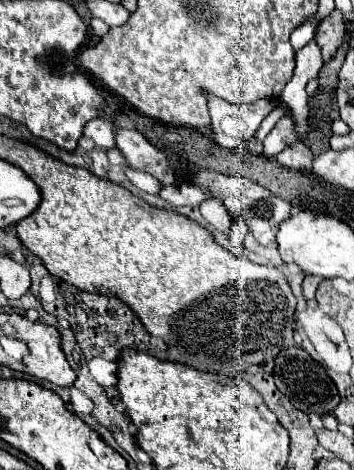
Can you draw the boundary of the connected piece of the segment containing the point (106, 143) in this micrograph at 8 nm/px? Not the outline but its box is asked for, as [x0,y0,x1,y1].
[84,118,114,150]

